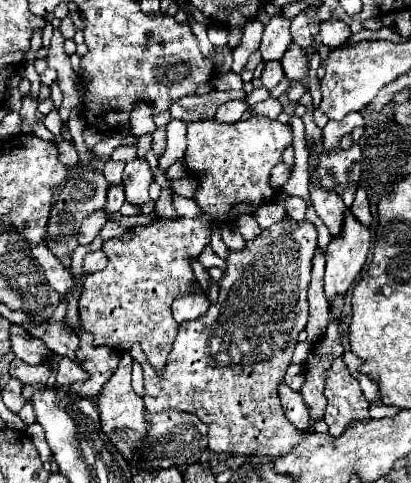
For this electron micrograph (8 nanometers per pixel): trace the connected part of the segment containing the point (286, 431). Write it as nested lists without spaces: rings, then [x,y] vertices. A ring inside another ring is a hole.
[[[284,217],[284,221],[274,223],[268,229],[262,229],[262,233],[252,239],[246,241],[242,251],[230,251],[226,257],[226,271],[222,273],[220,279],[220,289],[218,289],[218,301],[212,303],[208,307],[208,313],[204,313],[204,317],[198,317],[196,321],[184,321],[178,327],[178,337],[176,343],[170,351],[168,357],[168,365],[164,369],[162,377],[156,377],[156,371],[152,369],[152,365],[148,363],[142,347],[138,347],[136,343],[130,349],[130,355],[134,361],[138,361],[144,369],[144,405],[146,411],[150,413],[162,413],[168,409],[176,409],[176,411],[186,411],[186,413],[194,413],[198,415],[206,425],[208,425],[208,435],[210,435],[210,449],[216,453],[236,453],[236,455],[252,455],[252,453],[260,453],[260,455],[270,455],[270,457],[278,457],[278,455],[286,455],[294,445],[298,445],[304,437],[304,431],[296,429],[292,423],[288,423],[288,419],[284,417],[280,399],[278,399],[278,385],[282,383],[282,377],[290,365],[290,357],[294,351],[294,345],[298,343],[298,333],[304,331],[306,321],[308,321],[308,283],[310,283],[310,271],[312,271],[312,257],[318,249],[318,229],[310,223],[310,221],[296,221],[292,217]]]

